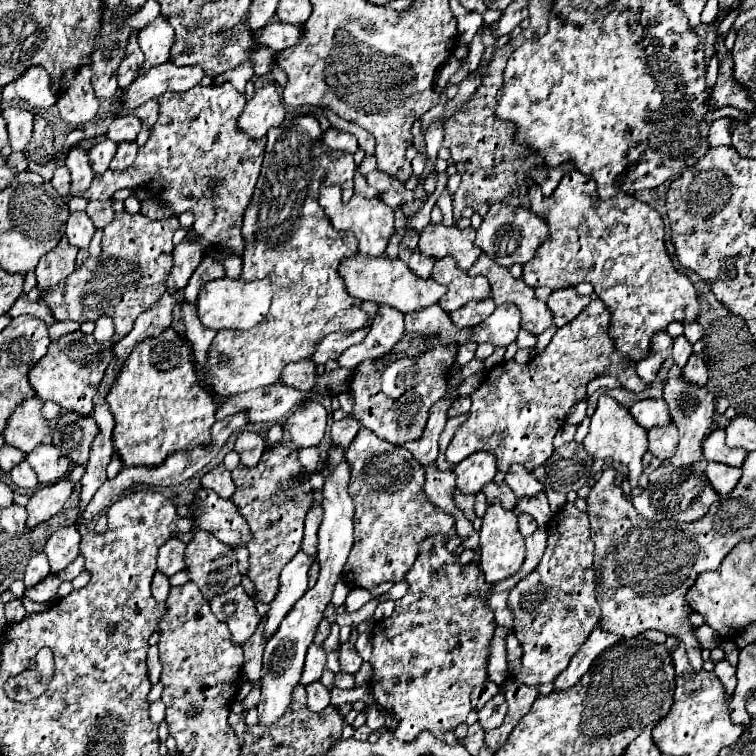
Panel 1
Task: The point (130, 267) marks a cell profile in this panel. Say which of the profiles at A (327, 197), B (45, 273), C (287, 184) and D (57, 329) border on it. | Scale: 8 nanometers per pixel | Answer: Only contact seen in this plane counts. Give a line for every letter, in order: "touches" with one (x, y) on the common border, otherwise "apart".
A: apart
B: touches (60, 281)
C: apart
D: touches (68, 320)

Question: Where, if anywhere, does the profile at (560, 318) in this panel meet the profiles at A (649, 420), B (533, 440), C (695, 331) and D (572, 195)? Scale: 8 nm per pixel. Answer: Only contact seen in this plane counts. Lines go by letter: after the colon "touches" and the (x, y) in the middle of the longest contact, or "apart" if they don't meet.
A: apart
B: touches (577, 315)
C: apart
D: touches (563, 286)

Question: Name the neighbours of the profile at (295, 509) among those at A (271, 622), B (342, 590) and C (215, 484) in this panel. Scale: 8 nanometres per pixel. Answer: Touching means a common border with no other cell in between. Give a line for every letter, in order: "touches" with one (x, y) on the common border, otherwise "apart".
A: touches (280, 574)
B: apart
C: touches (234, 484)

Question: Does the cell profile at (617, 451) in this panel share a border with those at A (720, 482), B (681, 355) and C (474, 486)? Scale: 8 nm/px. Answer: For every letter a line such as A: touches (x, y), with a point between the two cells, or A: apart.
A: apart
B: apart
C: apart

